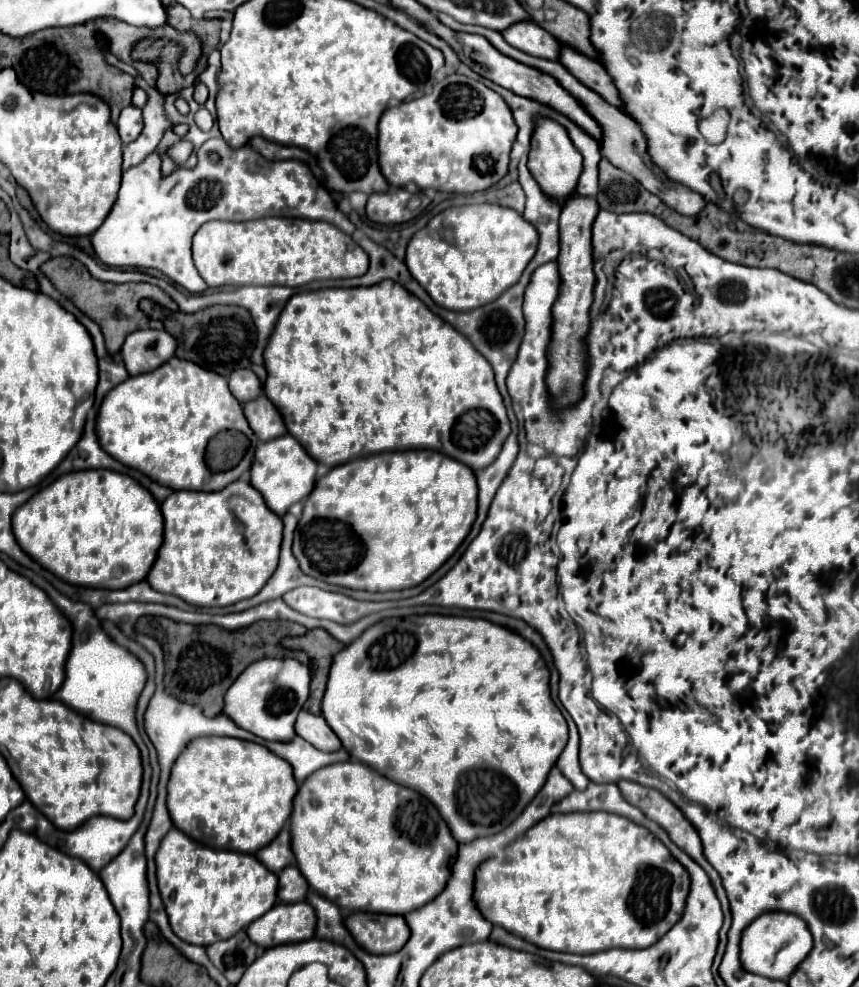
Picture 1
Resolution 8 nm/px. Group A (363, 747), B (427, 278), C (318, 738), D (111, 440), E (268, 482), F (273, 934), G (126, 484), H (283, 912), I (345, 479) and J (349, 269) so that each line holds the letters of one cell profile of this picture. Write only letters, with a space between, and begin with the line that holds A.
A
B
C
D
E
F H
G
I
J

